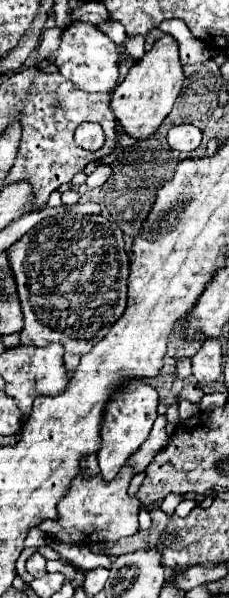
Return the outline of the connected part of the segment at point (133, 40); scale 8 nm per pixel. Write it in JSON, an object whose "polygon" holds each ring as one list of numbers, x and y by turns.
{"polygon":[[74,21,64,29,60,53,56,53,56,67,60,73,70,79,78,89,82,91,112,91,118,83,118,69,120,69,120,55,126,53,132,59,140,59,144,55,144,41,149,37,156,40,162,38,164,33,158,28,152,29,146,35,136,35,136,37,126,37,122,45,116,45,106,33,102,33,98,27,92,23,84,21]]}

